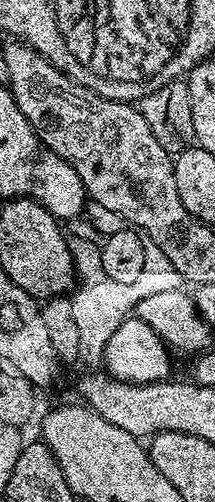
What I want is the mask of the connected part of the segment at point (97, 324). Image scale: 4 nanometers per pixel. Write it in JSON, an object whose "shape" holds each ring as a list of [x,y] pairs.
{"shape":[[[72,239],[68,242],[68,249],[77,274],[76,286],[71,294],[71,306],[78,328],[79,357],[88,367],[96,367],[103,362],[105,345],[109,342],[110,336],[114,335],[114,331],[122,322],[135,312],[142,299],[179,289],[183,286],[184,280],[153,240],[143,247],[145,255],[142,273],[130,284],[117,283],[105,274],[95,243]]]}

